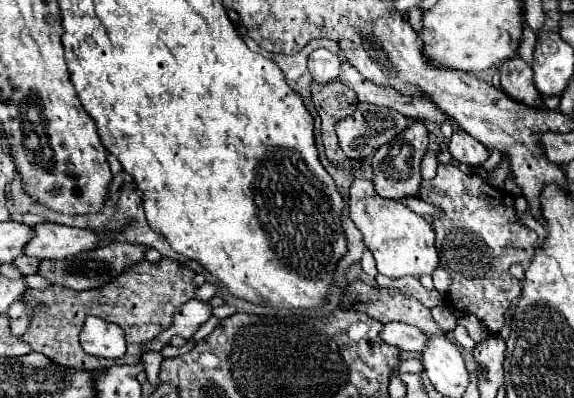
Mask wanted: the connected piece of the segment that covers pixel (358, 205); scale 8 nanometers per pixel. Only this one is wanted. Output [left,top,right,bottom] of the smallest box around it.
[349,179,437,279]

